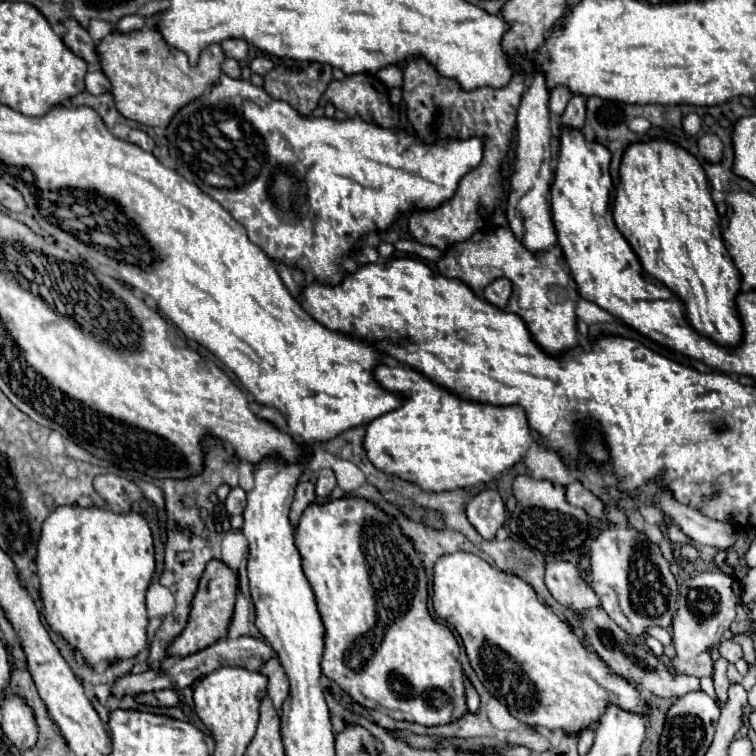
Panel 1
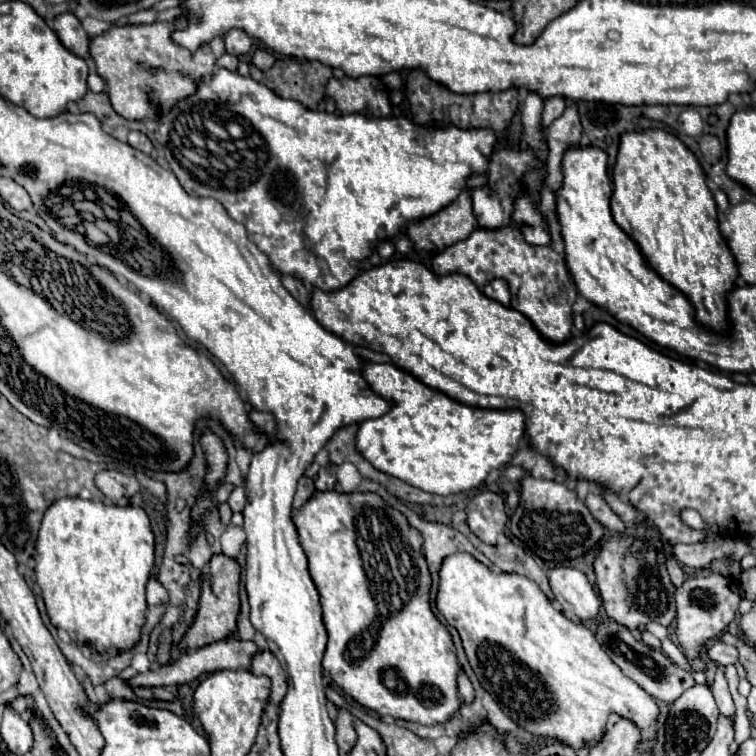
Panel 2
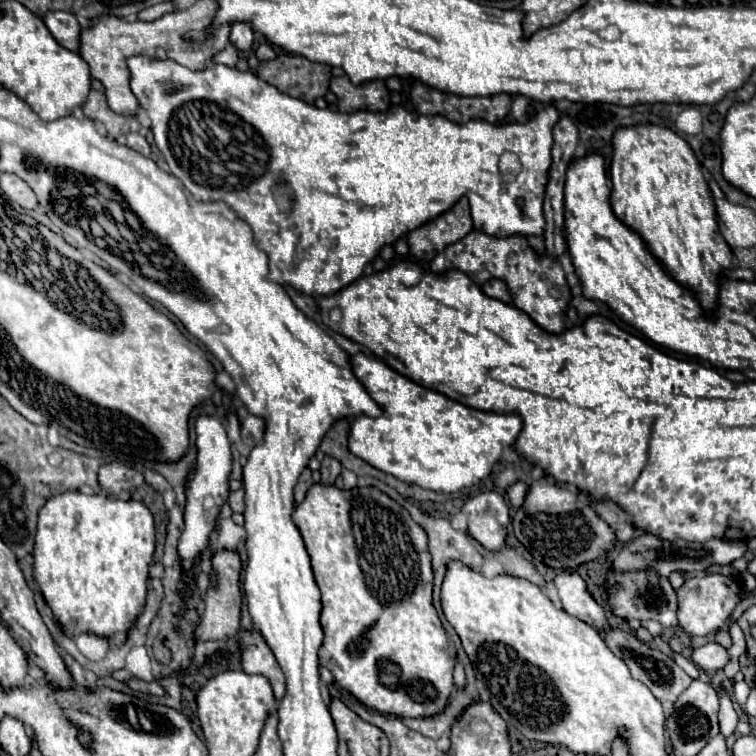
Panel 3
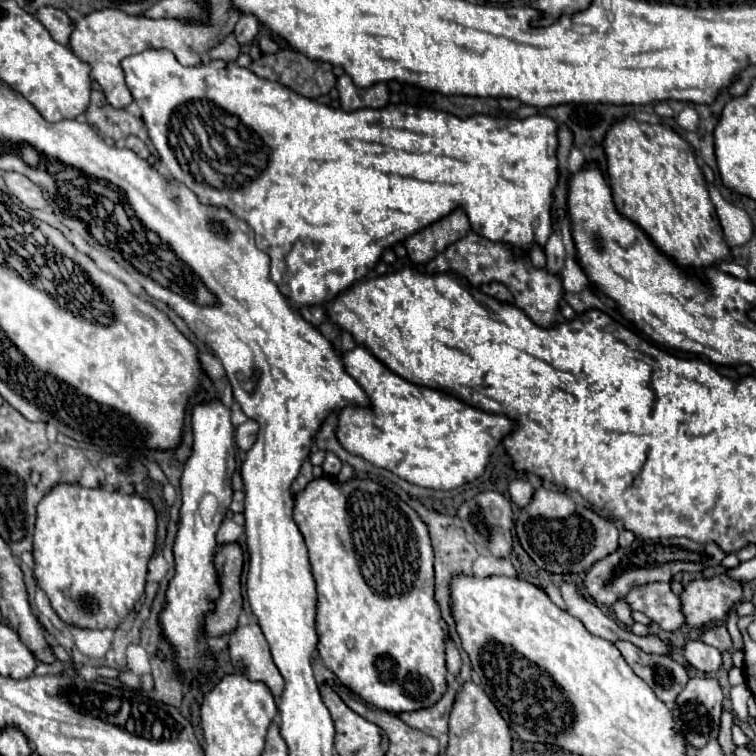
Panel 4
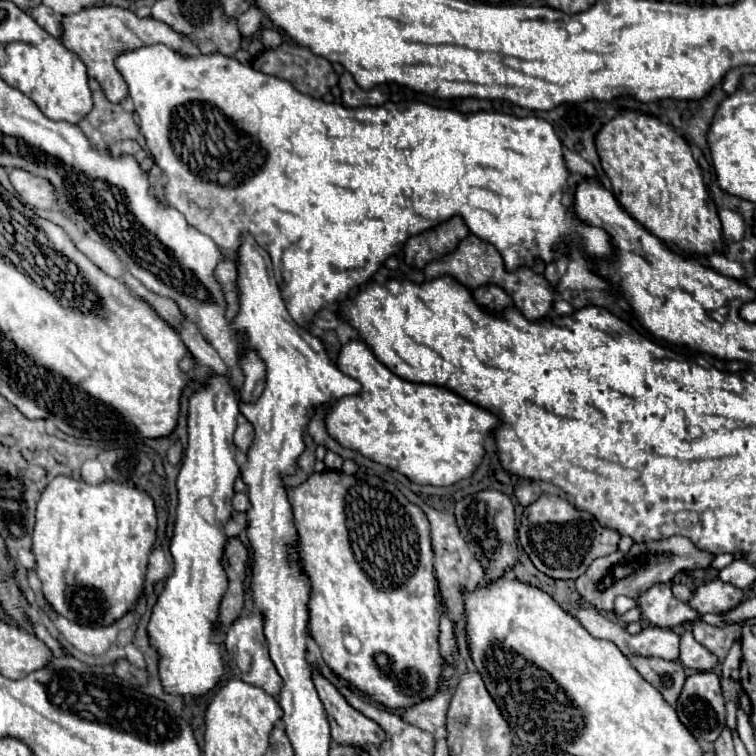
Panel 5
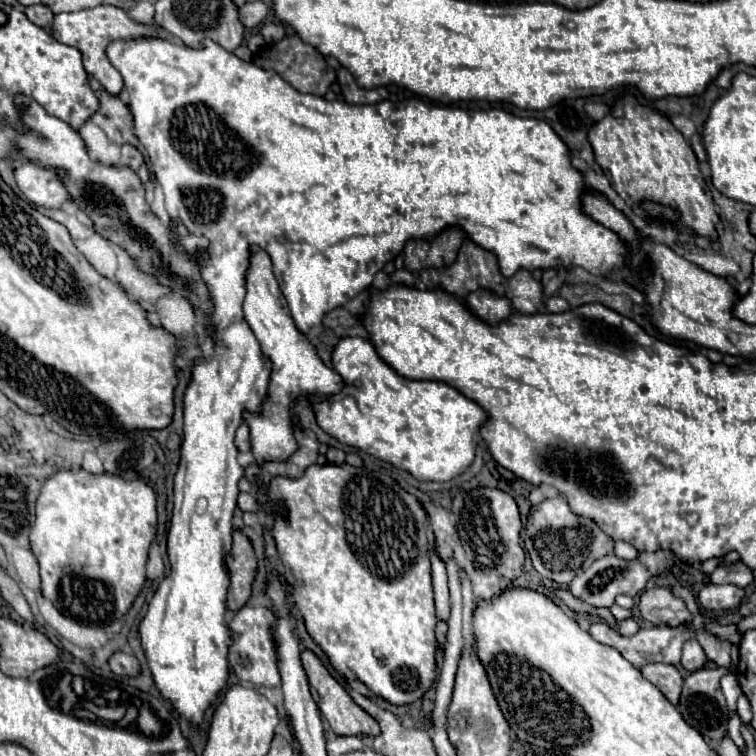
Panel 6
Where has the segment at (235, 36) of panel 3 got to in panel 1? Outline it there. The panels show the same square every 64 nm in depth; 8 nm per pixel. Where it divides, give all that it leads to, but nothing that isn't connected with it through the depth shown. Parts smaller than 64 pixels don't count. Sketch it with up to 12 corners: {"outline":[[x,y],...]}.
{"outline":[[240,38],[222,42],[228,58],[244,60],[248,56],[248,42]]}

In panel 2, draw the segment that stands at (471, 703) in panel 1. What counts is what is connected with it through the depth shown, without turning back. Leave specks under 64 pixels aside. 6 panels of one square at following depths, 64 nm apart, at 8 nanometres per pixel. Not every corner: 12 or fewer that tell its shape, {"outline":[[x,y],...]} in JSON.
{"outline":[[464,670],[458,674],[458,694],[474,700],[474,690]]}

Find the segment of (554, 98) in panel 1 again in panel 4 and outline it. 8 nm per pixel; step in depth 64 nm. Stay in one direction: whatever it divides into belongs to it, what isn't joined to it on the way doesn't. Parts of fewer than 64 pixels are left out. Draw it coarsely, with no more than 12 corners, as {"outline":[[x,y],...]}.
{"outline":[[124,58],[176,182],[294,310],[456,208],[554,232],[548,116],[318,104]]}

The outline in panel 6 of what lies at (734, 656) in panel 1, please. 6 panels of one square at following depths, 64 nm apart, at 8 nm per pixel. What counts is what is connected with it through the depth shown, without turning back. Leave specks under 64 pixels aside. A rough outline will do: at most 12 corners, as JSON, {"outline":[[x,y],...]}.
{"outline":[[698,640],[684,644],[680,666],[694,672],[706,664]]}

